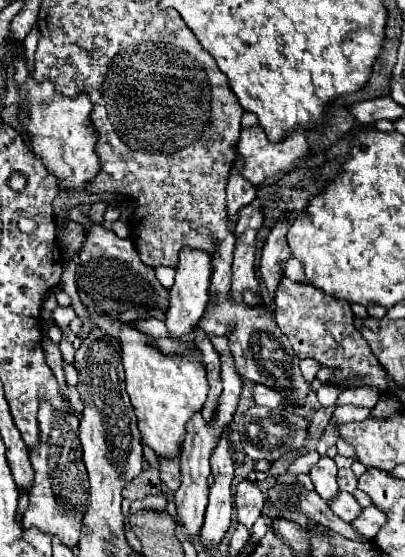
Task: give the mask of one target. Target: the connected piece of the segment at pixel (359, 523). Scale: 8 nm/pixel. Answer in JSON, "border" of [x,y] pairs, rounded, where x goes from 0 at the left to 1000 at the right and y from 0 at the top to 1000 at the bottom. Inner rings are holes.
{"border":[[[914,908],[914,912],[899,912],[899,916],[884,923],[879,937],[864,937],[864,941],[869,941],[869,948],[879,952],[879,959],[889,959],[889,962],[904,966],[904,969],[919,969],[919,966],[933,959],[938,944],[948,944],[948,937],[953,937],[948,919],[933,916],[928,908]]]}

